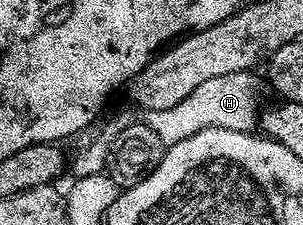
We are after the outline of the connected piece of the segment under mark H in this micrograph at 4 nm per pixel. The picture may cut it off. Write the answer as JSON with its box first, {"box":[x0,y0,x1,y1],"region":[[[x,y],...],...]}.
{"box":[151,71,259,145],"region":[[[252,71],[223,74],[223,78],[207,78],[195,86],[185,98],[170,108],[162,108],[153,116],[151,126],[166,145],[194,136],[204,128],[226,128],[236,132],[253,132],[259,124],[257,80]]]}

